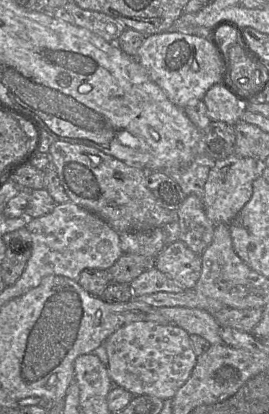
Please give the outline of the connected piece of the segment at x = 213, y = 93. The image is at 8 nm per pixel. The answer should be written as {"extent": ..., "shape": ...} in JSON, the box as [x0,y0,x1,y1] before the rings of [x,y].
{"extent":[203,83,243,126],"shape":[[[220,83],[209,88],[203,102],[211,121],[220,121],[235,126],[243,111],[242,104]]]}

